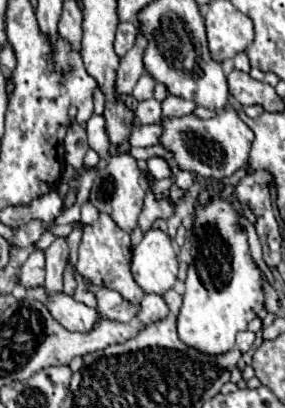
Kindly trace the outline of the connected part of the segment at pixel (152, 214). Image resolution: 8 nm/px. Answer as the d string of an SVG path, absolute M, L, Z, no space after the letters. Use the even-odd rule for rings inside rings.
M147 190L145 206L139 216L139 228L143 232L147 232L157 218L169 218L171 214L173 214L173 204L171 202L157 202L157 198L153 198L153 194L149 194L149 190Z

